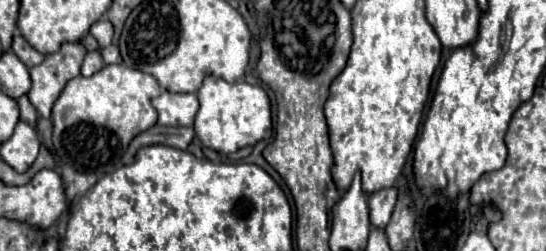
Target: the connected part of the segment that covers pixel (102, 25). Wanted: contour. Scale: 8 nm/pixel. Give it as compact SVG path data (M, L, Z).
M102 18L102 20L98 20L98 22L94 22L94 24L92 24L90 34L92 34L92 36L100 42L100 46L104 48L104 46L108 46L108 44L110 44L114 30L112 30L112 24L110 24L106 18Z

